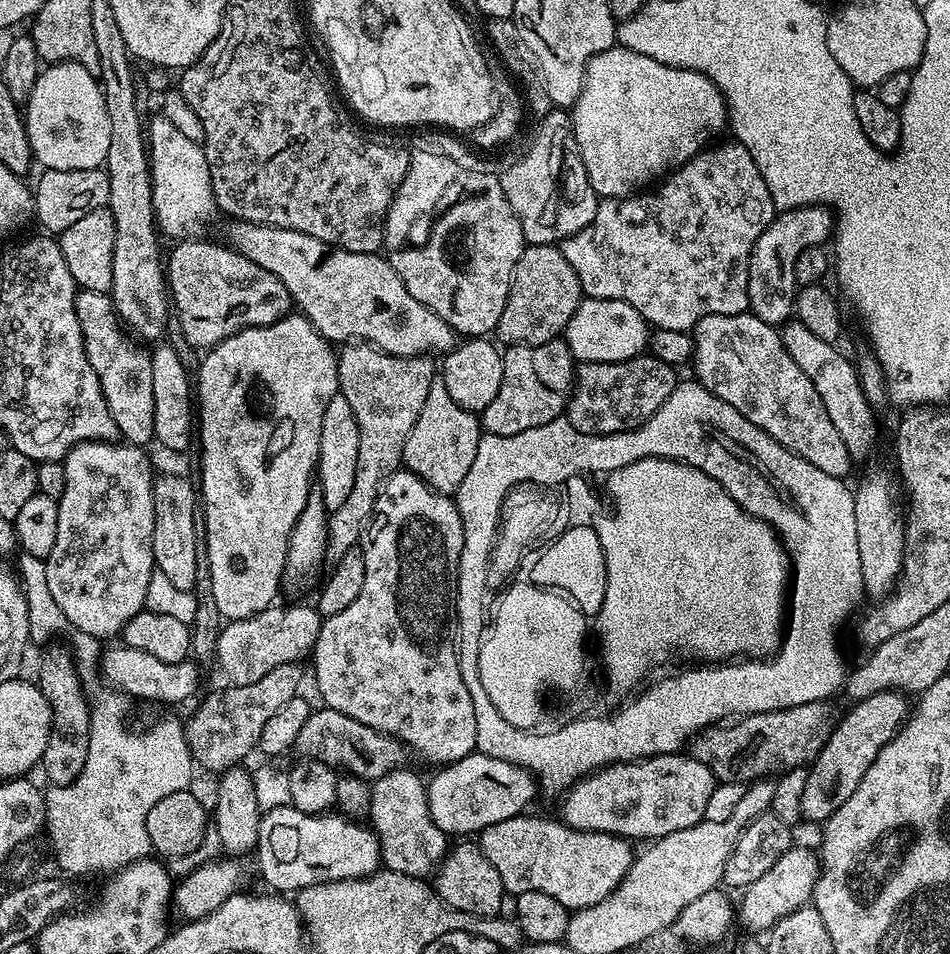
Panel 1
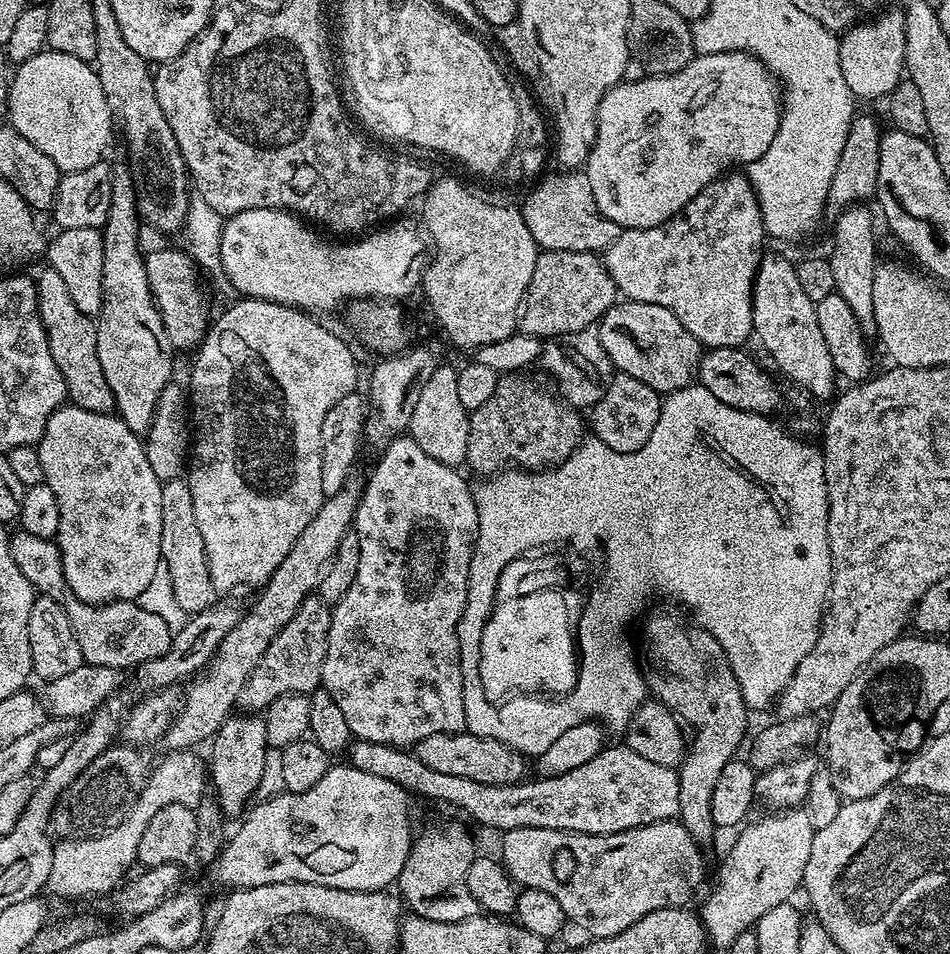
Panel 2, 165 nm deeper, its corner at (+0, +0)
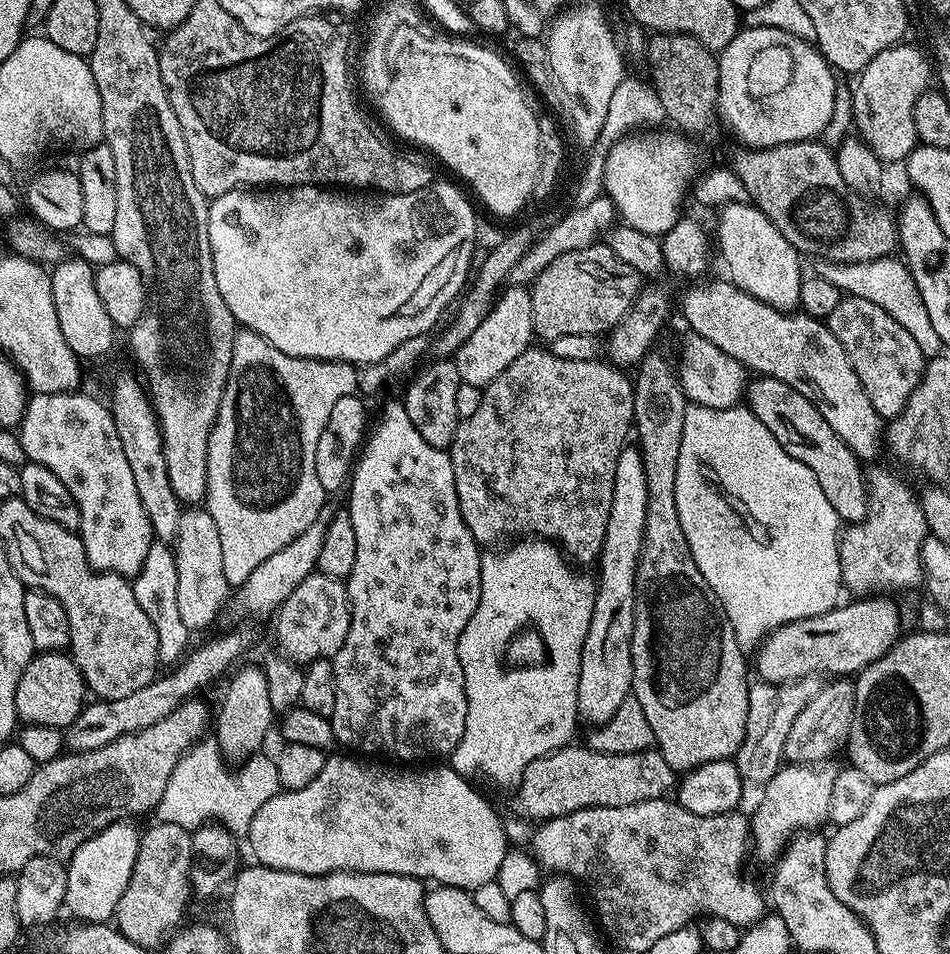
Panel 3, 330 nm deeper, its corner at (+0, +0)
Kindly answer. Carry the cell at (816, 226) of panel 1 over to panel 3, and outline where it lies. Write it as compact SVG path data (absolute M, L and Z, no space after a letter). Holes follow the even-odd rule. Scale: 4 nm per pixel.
M901 42L874 54L870 62L855 77L856 88L852 93L852 123L859 136L885 162L907 161L909 154L918 147L914 130L914 102L929 91L934 80L934 68L929 57L909 42Z

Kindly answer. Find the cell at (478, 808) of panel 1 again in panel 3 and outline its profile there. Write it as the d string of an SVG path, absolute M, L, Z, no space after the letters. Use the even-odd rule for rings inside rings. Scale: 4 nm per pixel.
M626 446L618 458L618 470L614 470L614 498L610 506L610 518L606 522L606 538L598 557L600 576L596 585L594 614L590 618L590 630L582 646L582 666L575 673L576 711L581 721L589 720L592 726L604 724L614 714L618 714L618 706L622 706L632 690L636 567L646 530L647 505L648 486L640 449Z

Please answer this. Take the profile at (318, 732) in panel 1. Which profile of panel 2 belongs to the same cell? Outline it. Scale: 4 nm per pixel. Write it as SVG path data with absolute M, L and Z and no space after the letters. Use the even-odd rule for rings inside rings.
M467 730L430 734L430 738L422 738L415 744L414 755L422 766L428 766L438 774L454 774L454 778L470 778L470 782L518 784L526 776L526 760L520 753L494 738L475 736Z

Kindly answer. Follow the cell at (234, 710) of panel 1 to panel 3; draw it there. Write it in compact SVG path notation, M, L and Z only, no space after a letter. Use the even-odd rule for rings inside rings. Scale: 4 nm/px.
M314 571L294 586L294 594L290 594L290 598L286 598L275 613L277 649L300 666L306 666L311 661L331 659L346 640L351 617L347 583Z

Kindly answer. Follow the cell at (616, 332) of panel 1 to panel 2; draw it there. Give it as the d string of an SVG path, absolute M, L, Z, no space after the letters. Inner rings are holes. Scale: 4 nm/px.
M617 302L611 310L598 321L598 335L602 350L610 358L613 369L617 373L638 378L638 382L646 382L656 392L667 394L693 383L696 367L702 355L702 346L666 310L666 306L654 306L642 302Z

